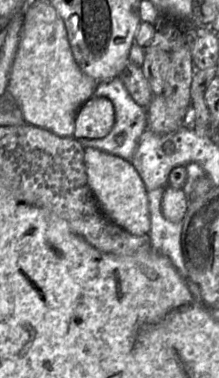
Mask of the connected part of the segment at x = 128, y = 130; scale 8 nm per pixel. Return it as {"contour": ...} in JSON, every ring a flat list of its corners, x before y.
{"contour":[[115,77,109,81,101,82,93,96,106,97,114,105,115,122,107,136,101,139,77,139,84,147,91,147,103,152,112,154,130,162,137,147,139,140,147,129,147,110,139,106,126,90,120,77]]}

